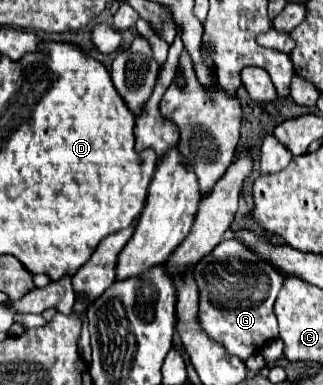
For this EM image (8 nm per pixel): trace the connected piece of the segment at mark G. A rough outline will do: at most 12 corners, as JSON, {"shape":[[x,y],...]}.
{"shape":[[238,239],[194,267],[200,323],[246,359],[284,277]]}

